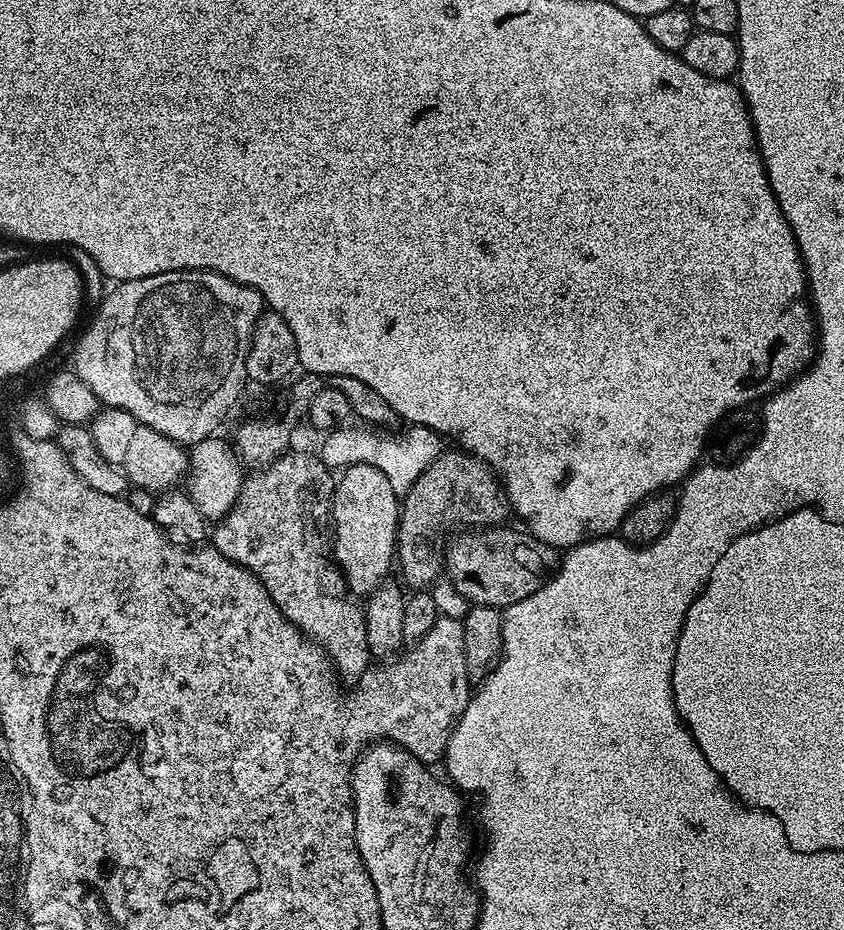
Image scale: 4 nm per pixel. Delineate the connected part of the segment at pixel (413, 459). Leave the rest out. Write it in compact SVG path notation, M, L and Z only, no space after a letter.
M346 424L329 431L318 449L320 460L330 470L343 470L350 465L364 464L381 470L390 481L398 498L410 491L414 482L444 451L443 437L420 425L411 425L402 431L382 429L369 424Z

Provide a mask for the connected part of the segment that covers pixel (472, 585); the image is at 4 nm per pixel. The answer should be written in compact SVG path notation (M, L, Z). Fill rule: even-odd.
M484 526L479 530L464 530L461 536L453 535L447 541L442 553L446 576L452 579L456 592L465 596L472 606L481 608L509 608L514 602L522 602L522 598L530 598L540 589L546 577L557 567L558 552L551 544L544 544L536 536L527 530L519 532L516 528L509 526Z

